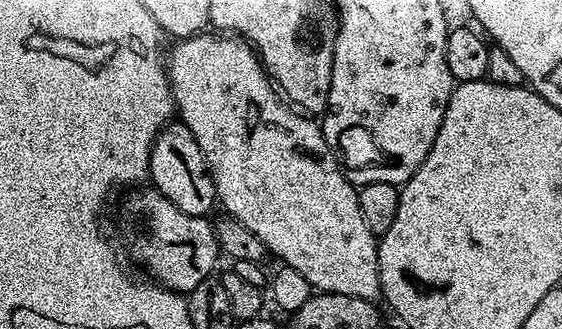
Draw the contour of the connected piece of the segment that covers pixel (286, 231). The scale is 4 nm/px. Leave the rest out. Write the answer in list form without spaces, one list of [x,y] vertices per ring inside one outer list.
[[[202,33],[192,35],[190,39],[176,40],[172,44],[174,47],[170,51],[168,48],[167,51],[167,74],[176,114],[179,116],[180,122],[184,123],[187,129],[191,129],[191,137],[195,137],[195,141],[203,153],[205,166],[209,175],[213,178],[213,184],[217,190],[217,199],[220,206],[221,203],[225,206],[224,214],[228,218],[237,219],[243,225],[247,225],[247,229],[251,229],[251,233],[255,233],[255,237],[259,237],[259,241],[263,241],[265,250],[270,256],[274,255],[275,258],[281,259],[277,261],[280,261],[284,266],[303,273],[303,277],[307,277],[309,284],[318,292],[331,295],[350,295],[351,297],[359,297],[370,301],[380,300],[382,294],[379,269],[377,268],[378,236],[373,235],[371,229],[367,229],[367,221],[363,221],[363,209],[359,209],[358,188],[350,183],[349,178],[345,176],[341,164],[337,162],[337,156],[327,145],[320,126],[310,116],[294,109],[288,102],[283,101],[278,88],[265,74],[265,69],[257,57],[257,52],[244,39],[226,37],[221,33],[209,34]]]

